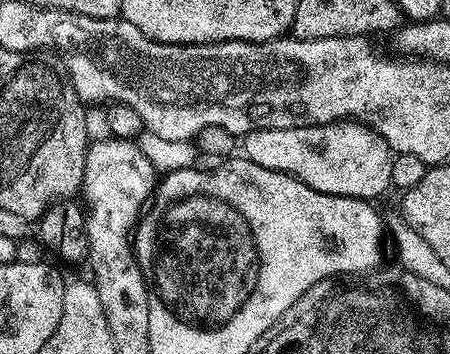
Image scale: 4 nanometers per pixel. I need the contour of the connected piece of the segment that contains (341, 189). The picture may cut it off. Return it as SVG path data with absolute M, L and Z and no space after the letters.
M352 119L302 128L259 129L243 134L240 147L248 161L289 173L323 194L372 201L391 188L392 150L372 128Z

